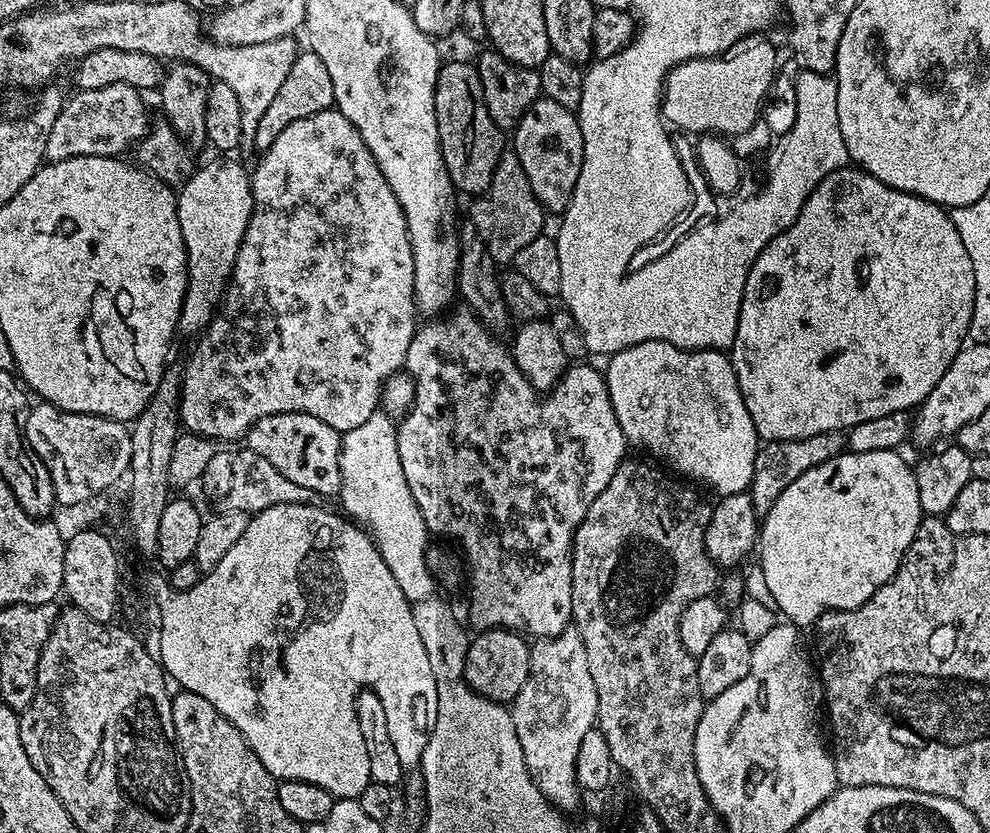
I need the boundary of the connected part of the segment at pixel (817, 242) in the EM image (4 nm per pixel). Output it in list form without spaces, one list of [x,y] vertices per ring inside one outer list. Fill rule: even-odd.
[[[845,166],[839,168],[837,172],[831,172],[826,178],[822,178],[822,182],[810,194],[810,198],[806,198],[806,202],[802,206],[796,221],[785,232],[779,232],[765,246],[762,254],[758,254],[758,258],[753,262],[746,278],[746,286],[742,294],[742,306],[738,314],[738,330],[730,349],[730,359],[736,371],[738,386],[742,390],[742,398],[746,402],[746,410],[750,410],[750,418],[754,418],[756,435],[764,442],[769,440],[801,440],[802,438],[810,438],[814,434],[844,432],[847,429],[858,426],[858,422],[867,422],[870,418],[883,418],[886,414],[908,412],[909,410],[919,408],[920,403],[930,394],[930,390],[934,390],[934,386],[938,386],[938,381],[942,379],[942,374],[946,374],[946,370],[950,370],[950,362],[954,362],[954,358],[960,353],[961,348],[965,347],[970,318],[974,311],[974,290],[973,263],[970,262],[969,254],[966,254],[966,248],[962,244],[962,239],[958,236],[958,230],[955,229],[949,213],[941,208],[939,204],[909,192],[894,190],[890,186],[878,182],[878,178],[874,178],[870,173],[856,166]]]

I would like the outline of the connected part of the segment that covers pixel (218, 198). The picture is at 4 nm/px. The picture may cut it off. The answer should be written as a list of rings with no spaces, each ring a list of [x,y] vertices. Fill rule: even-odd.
[[[216,158],[209,164],[195,169],[186,183],[179,185],[176,197],[178,210],[178,226],[182,226],[182,242],[186,246],[188,259],[188,289],[184,295],[184,305],[180,311],[179,331],[203,333],[212,317],[217,315],[218,305],[223,297],[228,279],[232,277],[232,267],[236,261],[238,250],[242,246],[242,238],[246,234],[246,226],[252,213],[252,181],[249,169],[243,168],[236,158]]]

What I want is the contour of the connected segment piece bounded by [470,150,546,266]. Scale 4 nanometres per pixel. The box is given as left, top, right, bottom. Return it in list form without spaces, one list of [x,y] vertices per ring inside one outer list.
[[[506,150],[498,158],[498,166],[494,170],[494,178],[490,178],[490,186],[475,197],[472,204],[470,223],[486,242],[486,250],[490,250],[490,258],[496,260],[497,265],[504,266],[511,262],[529,242],[534,242],[545,231],[544,219],[546,213],[538,202],[534,190],[530,190],[530,182],[526,178],[526,170],[517,163],[516,153]]]

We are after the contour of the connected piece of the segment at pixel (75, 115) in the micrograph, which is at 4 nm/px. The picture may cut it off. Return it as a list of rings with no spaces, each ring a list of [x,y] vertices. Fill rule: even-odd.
[[[111,83],[97,90],[78,90],[65,101],[64,108],[47,135],[45,159],[64,161],[70,157],[121,155],[128,144],[143,139],[150,127],[141,91],[128,83]]]

